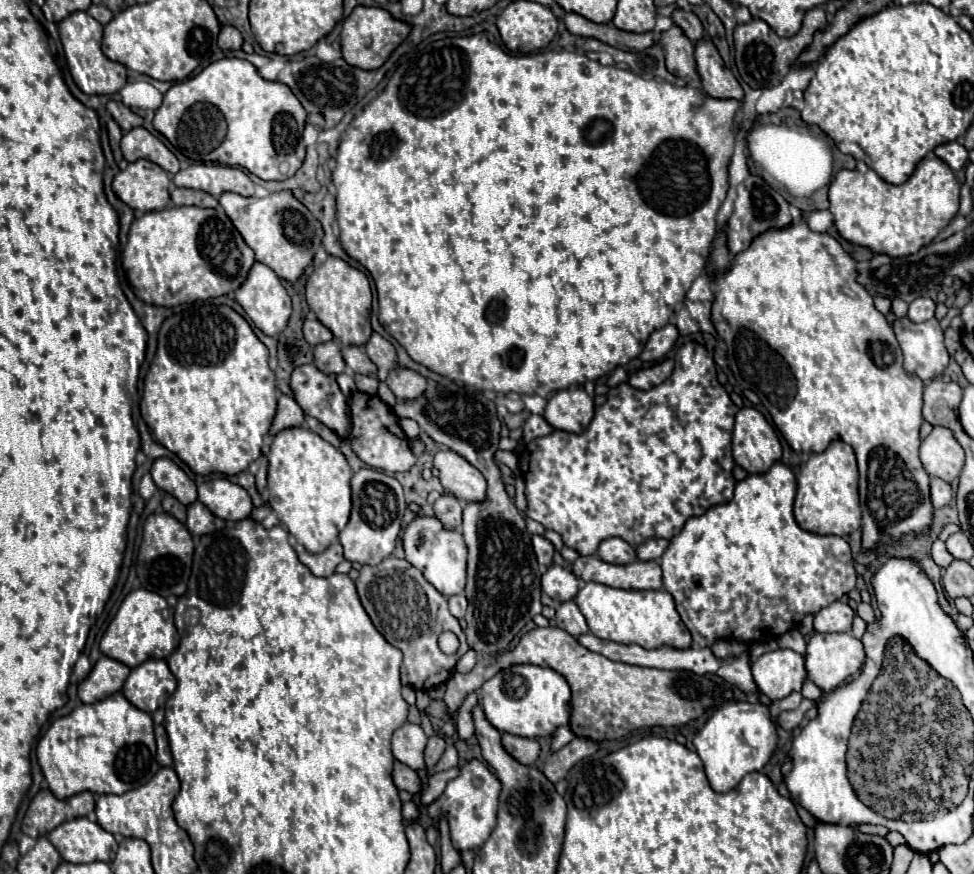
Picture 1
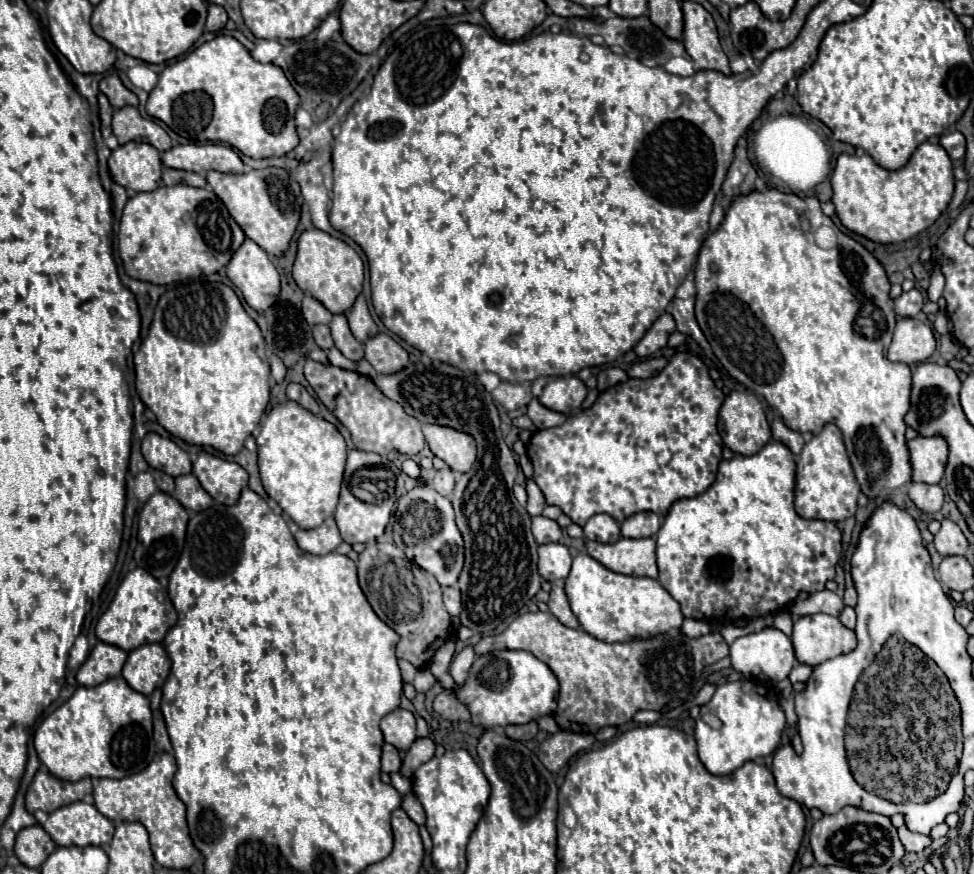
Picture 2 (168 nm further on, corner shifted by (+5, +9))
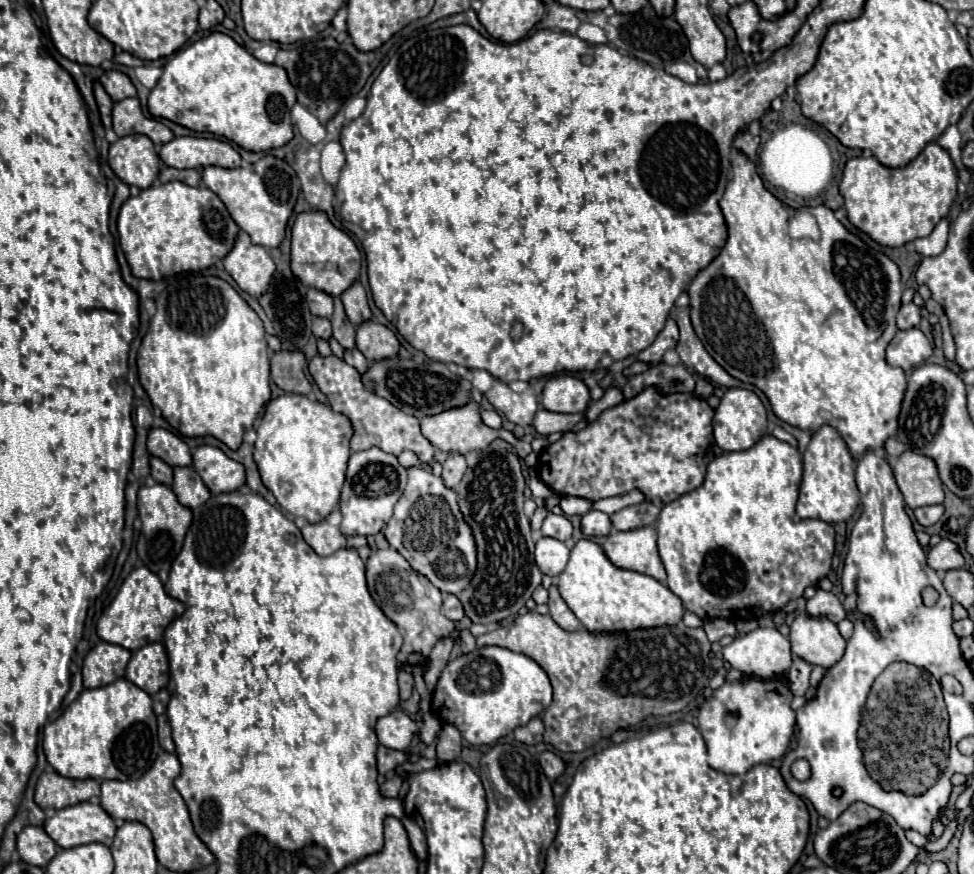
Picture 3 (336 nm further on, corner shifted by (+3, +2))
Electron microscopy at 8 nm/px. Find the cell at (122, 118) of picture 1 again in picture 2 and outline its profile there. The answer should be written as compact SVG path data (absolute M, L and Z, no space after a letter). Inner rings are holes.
M108 74L102 78L100 82L100 90L106 94L106 98L110 100L110 104L120 110L124 106L138 106L138 98L136 94L132 94L130 90L124 88L124 84L120 82L120 78L116 74Z

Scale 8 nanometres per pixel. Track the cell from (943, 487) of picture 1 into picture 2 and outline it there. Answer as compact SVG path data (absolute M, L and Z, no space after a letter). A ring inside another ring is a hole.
M912 482L908 496L922 512L938 512L944 502L944 492L938 484L924 484L924 482Z

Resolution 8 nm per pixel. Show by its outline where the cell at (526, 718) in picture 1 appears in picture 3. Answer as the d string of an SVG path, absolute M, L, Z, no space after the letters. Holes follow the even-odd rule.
M478 647L446 663L432 693L432 715L452 723L470 745L490 745L540 715L550 701L550 679L534 659L504 647Z

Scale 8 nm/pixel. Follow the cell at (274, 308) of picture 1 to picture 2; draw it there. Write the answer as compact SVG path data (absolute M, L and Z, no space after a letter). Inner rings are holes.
M246 238L226 266L228 278L242 292L246 304L256 312L268 310L280 296L280 276L268 254Z

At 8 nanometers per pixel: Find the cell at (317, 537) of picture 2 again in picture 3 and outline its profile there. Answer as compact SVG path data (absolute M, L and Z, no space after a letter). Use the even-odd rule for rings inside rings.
M334 509L324 521L308 523L302 529L302 535L318 555L330 555L346 547L346 537L340 531L340 521L342 521L342 513L340 509Z

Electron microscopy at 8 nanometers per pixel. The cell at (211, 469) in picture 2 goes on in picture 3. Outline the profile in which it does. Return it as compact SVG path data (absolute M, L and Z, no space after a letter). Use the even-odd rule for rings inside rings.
M200 445L194 451L192 465L212 493L226 493L230 489L240 489L246 483L244 465L230 459L218 447Z

